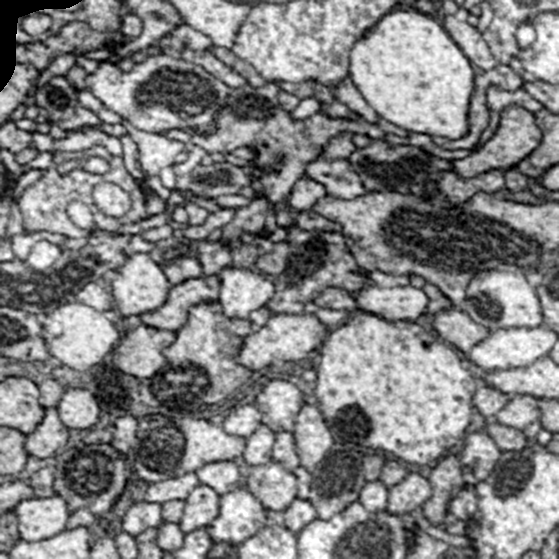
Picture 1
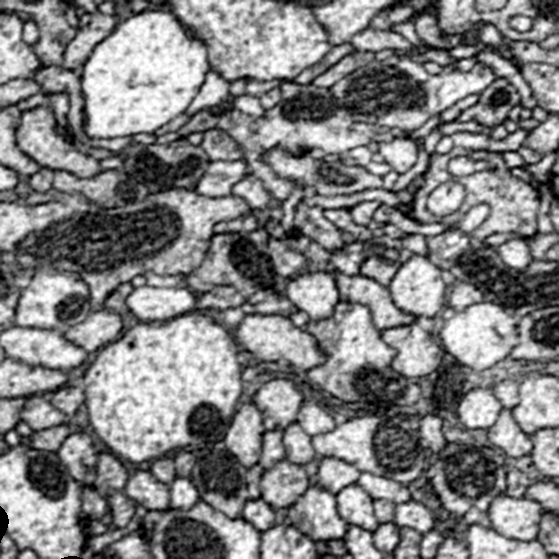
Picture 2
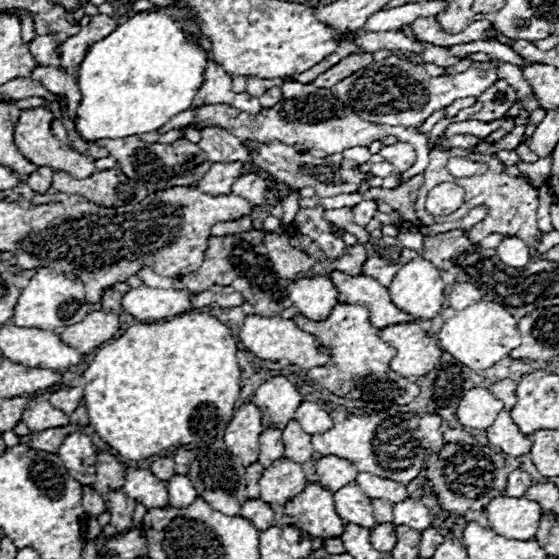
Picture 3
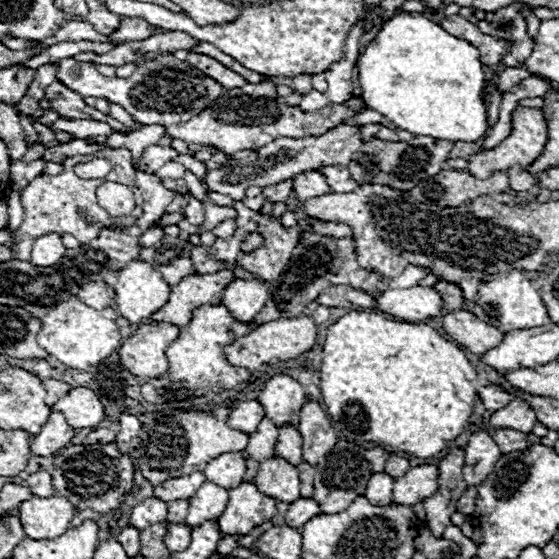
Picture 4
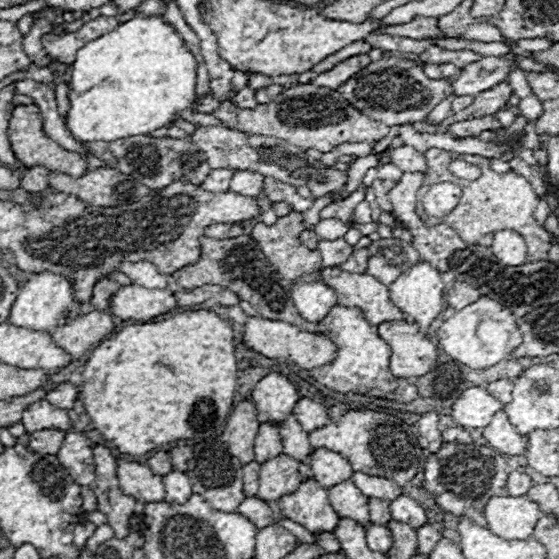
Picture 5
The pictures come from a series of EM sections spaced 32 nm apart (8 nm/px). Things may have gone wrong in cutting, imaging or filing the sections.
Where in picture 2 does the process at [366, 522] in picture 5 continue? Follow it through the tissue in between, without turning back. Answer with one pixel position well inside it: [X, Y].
[353, 504]

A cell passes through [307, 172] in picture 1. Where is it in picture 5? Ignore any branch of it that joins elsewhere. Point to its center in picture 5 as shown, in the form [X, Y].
[219, 180]

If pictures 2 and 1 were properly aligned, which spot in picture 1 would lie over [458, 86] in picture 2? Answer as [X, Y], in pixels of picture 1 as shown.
[100, 86]

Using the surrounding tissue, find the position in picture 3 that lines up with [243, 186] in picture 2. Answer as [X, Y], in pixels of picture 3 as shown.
[243, 186]

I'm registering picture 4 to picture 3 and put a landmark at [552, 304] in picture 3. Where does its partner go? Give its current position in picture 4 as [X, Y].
[6, 304]

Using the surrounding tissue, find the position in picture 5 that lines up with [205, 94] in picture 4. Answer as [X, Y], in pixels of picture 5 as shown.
[353, 94]

